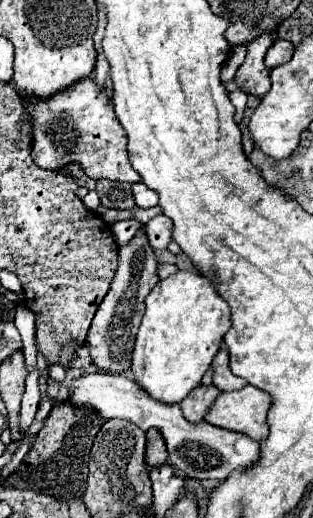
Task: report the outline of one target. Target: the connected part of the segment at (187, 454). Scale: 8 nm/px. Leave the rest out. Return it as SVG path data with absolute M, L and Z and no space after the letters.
M84 372L80 378L76 378L68 386L68 402L74 408L90 406L104 420L108 418L130 420L138 424L144 432L148 432L150 428L158 428L166 442L170 464L180 468L188 478L194 478L194 480L208 480L208 478L224 480L232 470L248 468L260 456L260 446L256 440L238 432L222 430L204 420L200 424L192 424L182 416L182 410L178 404L172 404L172 406L156 404L156 400L152 400L152 396L144 392L144 388L140 388L132 378L124 374Z

